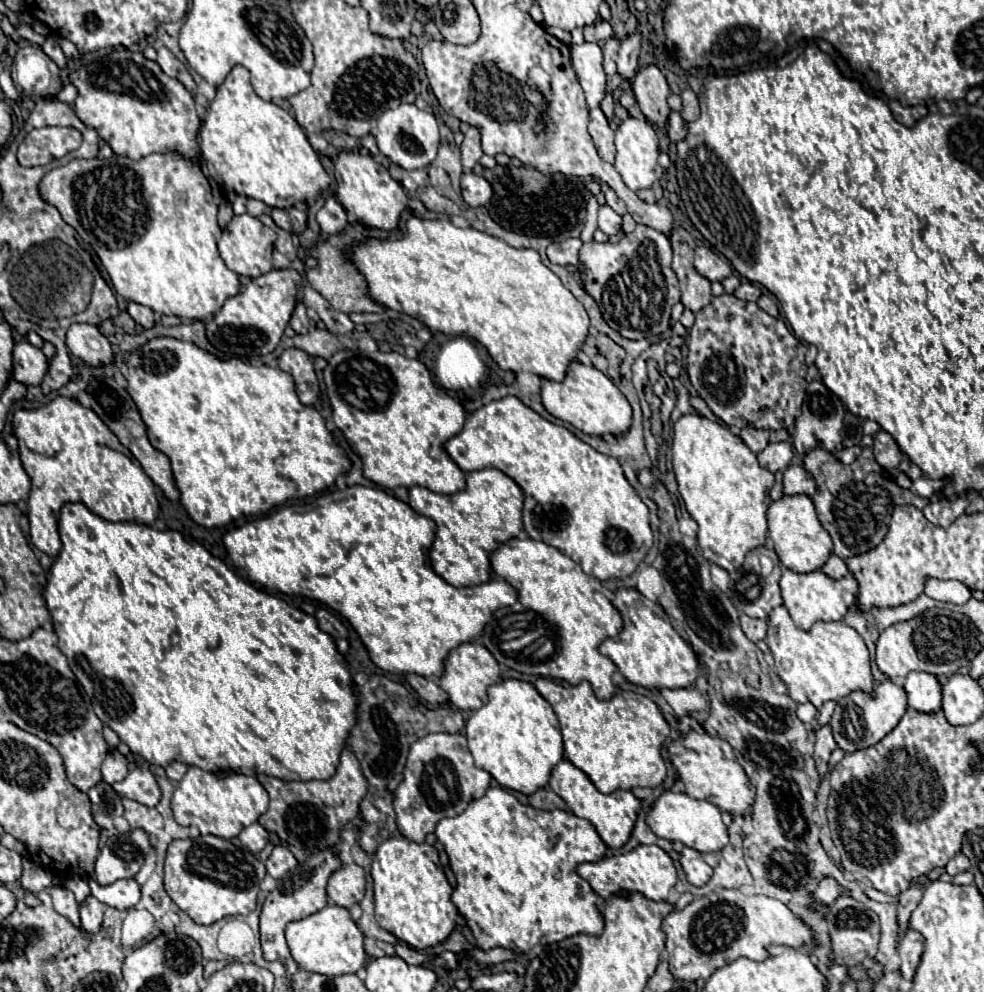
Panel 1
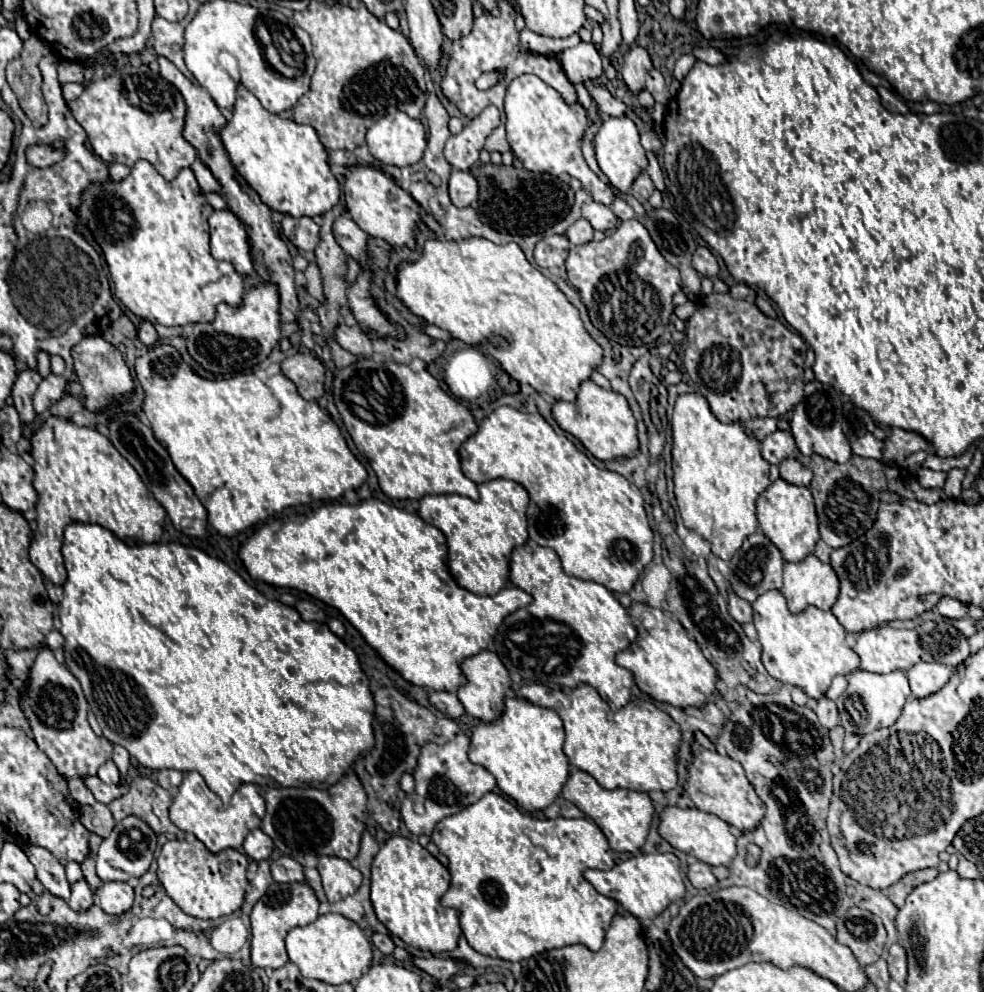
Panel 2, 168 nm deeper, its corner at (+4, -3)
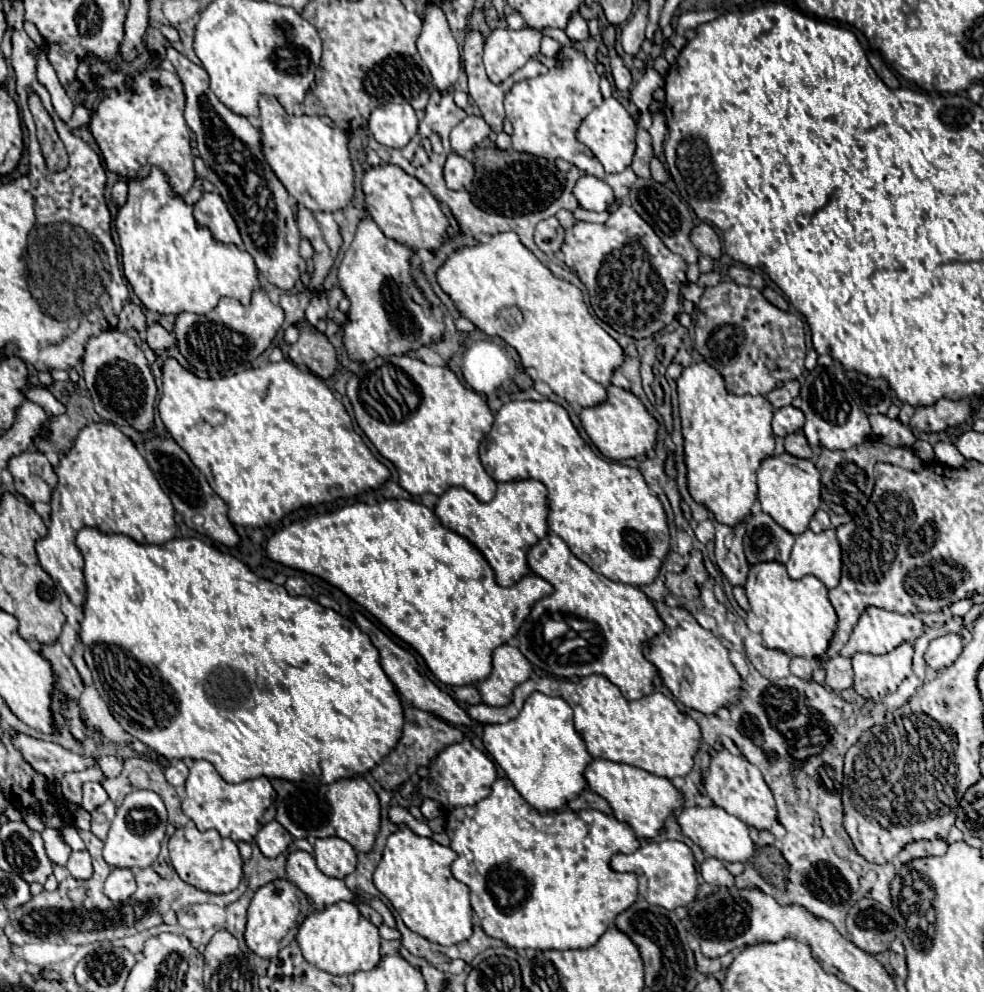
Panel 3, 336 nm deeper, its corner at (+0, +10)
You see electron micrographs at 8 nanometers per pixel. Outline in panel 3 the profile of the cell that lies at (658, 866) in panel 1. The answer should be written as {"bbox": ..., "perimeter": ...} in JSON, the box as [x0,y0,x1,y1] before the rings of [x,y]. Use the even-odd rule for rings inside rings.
{"bbox":[611,841,697,909],"perimeter":[[[647,841],[637,851],[629,855],[613,855],[611,869],[619,873],[633,873],[639,879],[639,895],[651,903],[665,909],[675,909],[687,905],[697,895],[697,877],[695,877],[695,857],[693,851],[683,841]]]}

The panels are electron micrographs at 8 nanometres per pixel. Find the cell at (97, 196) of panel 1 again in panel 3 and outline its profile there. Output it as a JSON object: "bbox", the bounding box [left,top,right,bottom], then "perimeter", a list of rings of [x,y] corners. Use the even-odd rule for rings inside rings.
{"bbox":[113,167,259,315],"perimeter":[[[153,167],[147,177],[137,177],[129,181],[127,201],[125,205],[119,205],[113,225],[121,245],[123,273],[131,283],[135,295],[149,311],[173,315],[179,315],[181,311],[191,311],[199,315],[209,313],[217,307],[219,297],[233,297],[243,305],[249,305],[251,293],[259,287],[253,257],[243,249],[215,241],[209,229],[197,225],[193,209],[193,205],[185,203],[185,199],[173,191],[173,187],[169,185],[169,177],[159,167]]]}

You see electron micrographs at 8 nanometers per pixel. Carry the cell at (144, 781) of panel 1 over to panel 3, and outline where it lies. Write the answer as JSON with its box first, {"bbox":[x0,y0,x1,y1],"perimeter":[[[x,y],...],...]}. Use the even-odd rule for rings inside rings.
{"bbox":[13,731,97,781],"perimeter":[[[19,731],[13,735],[13,745],[23,753],[25,761],[31,763],[49,781],[57,781],[69,771],[85,771],[87,767],[97,767],[97,761],[89,755],[77,755],[57,743],[39,741]]]}

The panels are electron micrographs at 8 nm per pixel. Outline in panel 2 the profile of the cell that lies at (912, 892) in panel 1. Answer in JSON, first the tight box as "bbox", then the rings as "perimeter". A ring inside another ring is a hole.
{"bbox":[889,868,939,908],"perimeter":[[[923,868],[923,870],[915,870],[915,872],[909,872],[905,874],[903,878],[899,878],[893,886],[889,886],[889,898],[891,902],[901,908],[901,902],[905,902],[909,890],[913,890],[913,886],[921,884],[921,882],[929,882],[933,880],[935,876],[939,874],[937,868]]]}

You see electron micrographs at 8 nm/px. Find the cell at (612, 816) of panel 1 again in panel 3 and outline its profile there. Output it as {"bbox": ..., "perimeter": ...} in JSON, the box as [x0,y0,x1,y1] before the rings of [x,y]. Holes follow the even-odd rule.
{"bbox":[583,759,683,839],"perimeter":[[[593,759],[587,765],[583,775],[587,781],[587,789],[601,795],[613,809],[615,819],[621,823],[627,823],[639,839],[657,837],[663,829],[663,821],[667,819],[667,815],[671,815],[683,803],[681,793],[671,785],[669,779],[651,775],[651,773],[631,767],[631,765],[613,763],[613,761],[605,761],[605,759]]]}

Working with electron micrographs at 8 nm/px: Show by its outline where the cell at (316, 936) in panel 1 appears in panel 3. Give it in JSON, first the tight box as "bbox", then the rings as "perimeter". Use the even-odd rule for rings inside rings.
{"bbox":[297,901,381,975],"perimeter":[[[339,901],[323,911],[311,913],[297,933],[297,943],[305,961],[331,975],[351,975],[355,971],[373,969],[381,959],[379,941],[377,927],[371,925],[349,901]]]}

